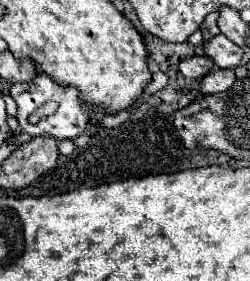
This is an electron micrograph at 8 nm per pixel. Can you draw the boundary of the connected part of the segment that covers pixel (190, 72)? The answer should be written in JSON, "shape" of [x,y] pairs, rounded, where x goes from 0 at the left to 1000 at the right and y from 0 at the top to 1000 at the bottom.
{"shape":[[[768,199],[736,221],[720,221],[720,256],[744,270],[744,278],[816,278],[840,249],[848,249],[856,221],[832,206],[832,199]]]}

